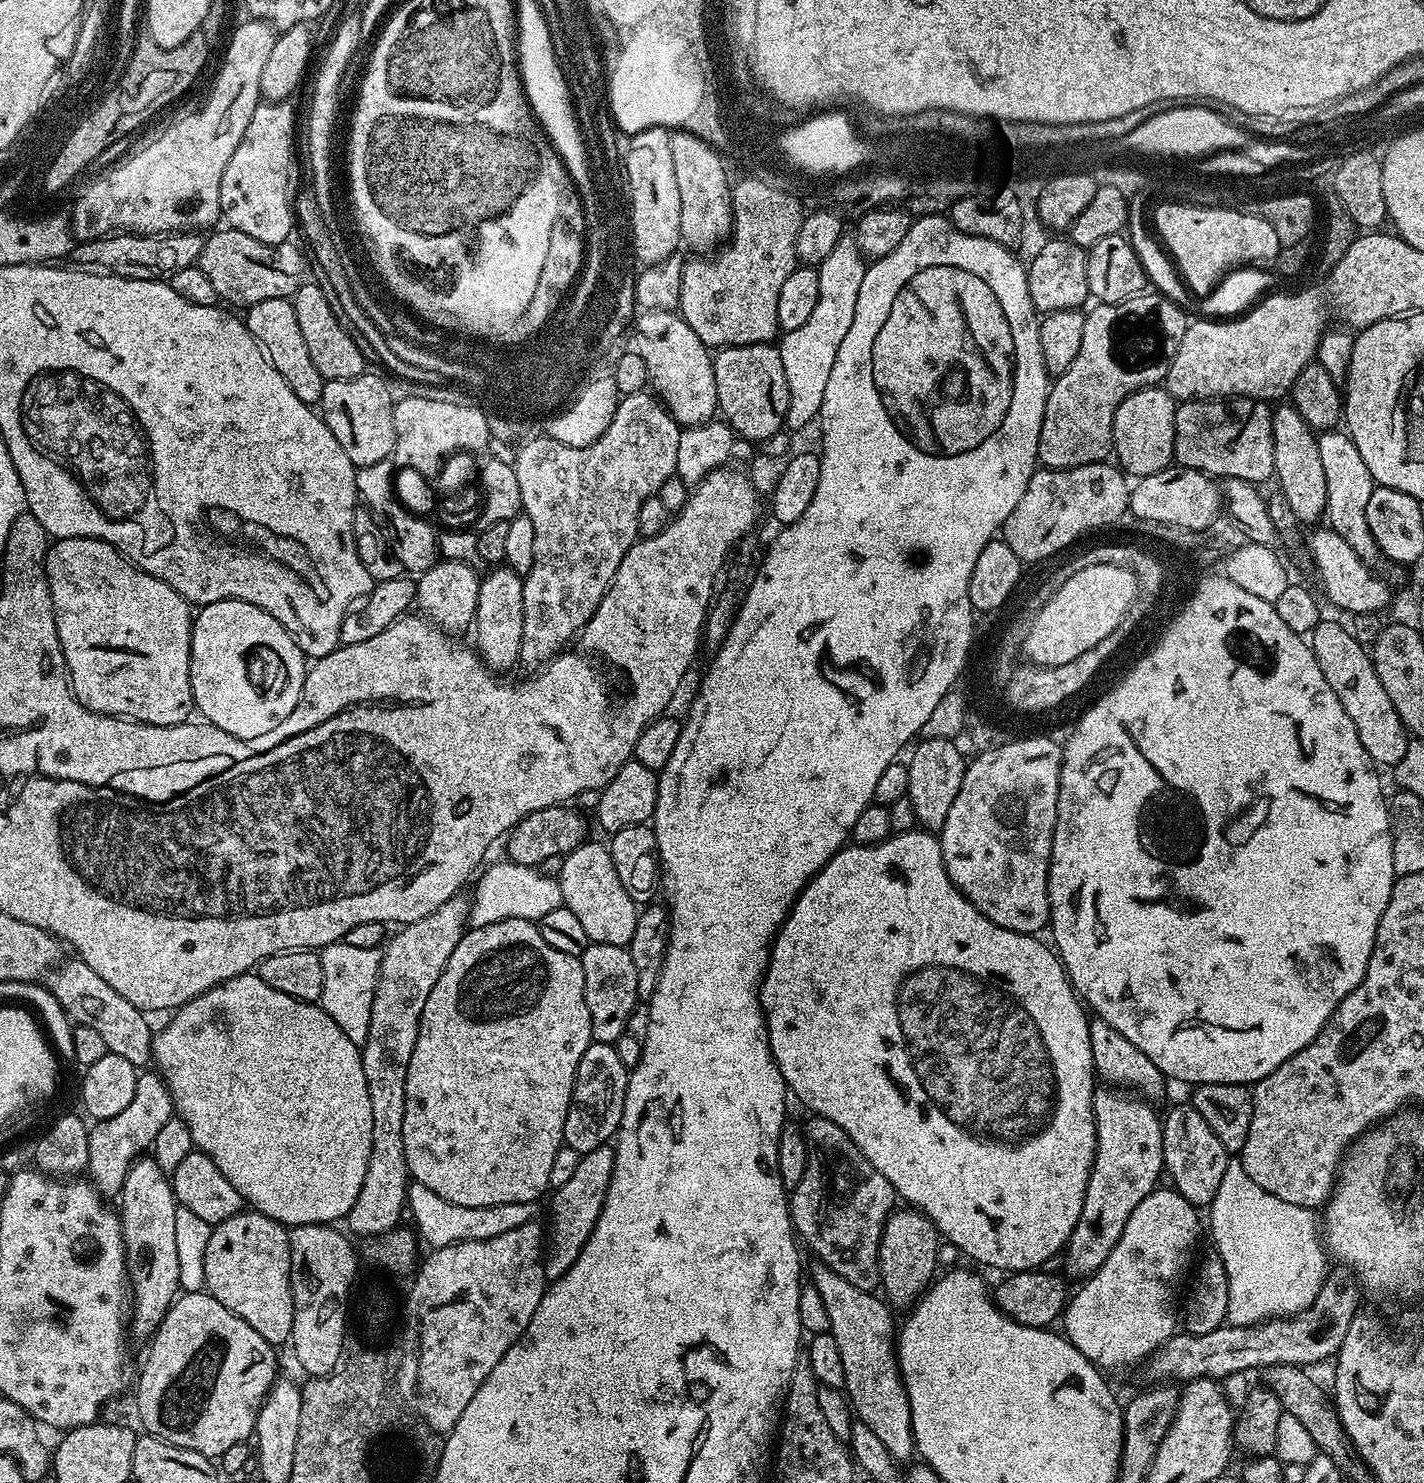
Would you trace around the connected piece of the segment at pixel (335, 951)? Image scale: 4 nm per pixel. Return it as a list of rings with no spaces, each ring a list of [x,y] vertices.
[[[337,942],[328,944],[320,952],[322,962],[322,994],[318,1001],[321,1008],[338,1022],[342,1034],[350,1042],[364,1045],[370,1034],[370,1016],[374,1006],[375,990],[380,977],[381,949],[363,948],[360,944]]]

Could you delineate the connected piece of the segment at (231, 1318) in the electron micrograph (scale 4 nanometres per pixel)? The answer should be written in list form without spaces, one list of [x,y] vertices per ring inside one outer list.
[[[208,1291],[184,1292],[183,1295],[172,1301],[172,1309],[164,1315],[164,1321],[156,1329],[150,1343],[152,1345],[149,1346],[148,1357],[144,1360],[140,1381],[136,1384],[136,1412],[140,1415],[141,1422],[144,1423],[143,1431],[147,1435],[156,1436],[159,1440],[165,1440],[179,1448],[194,1450],[209,1458],[218,1458],[222,1454],[226,1454],[226,1450],[230,1450],[230,1446],[245,1443],[255,1433],[258,1410],[267,1398],[268,1391],[272,1389],[272,1385],[278,1379],[278,1373],[276,1373],[277,1349],[270,1342],[266,1342],[266,1338],[262,1338],[262,1334],[258,1334],[258,1330],[246,1326],[246,1322],[242,1322],[242,1318],[238,1318],[238,1314],[230,1314],[230,1310],[226,1310],[226,1306],[222,1306],[222,1302],[218,1302],[218,1298],[211,1296]]]

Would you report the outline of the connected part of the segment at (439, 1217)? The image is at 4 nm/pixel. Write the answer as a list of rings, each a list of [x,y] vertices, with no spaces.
[[[415,1182],[408,1185],[407,1211],[412,1212],[411,1223],[418,1233],[419,1239],[428,1243],[429,1249],[445,1248],[451,1244],[460,1244],[464,1240],[489,1240],[498,1238],[498,1234],[506,1234],[514,1230],[514,1226],[533,1223],[536,1204],[510,1202],[502,1206],[454,1206],[446,1202],[446,1198],[438,1198],[434,1190],[426,1190],[426,1186]]]

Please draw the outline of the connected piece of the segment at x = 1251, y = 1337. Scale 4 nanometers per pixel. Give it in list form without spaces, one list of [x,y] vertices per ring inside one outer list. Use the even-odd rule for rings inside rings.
[[[1340,1266],[1333,1267],[1328,1273],[1318,1298],[1314,1298],[1312,1305],[1302,1310],[1297,1316],[1262,1320],[1258,1324],[1228,1324],[1210,1330],[1210,1334],[1197,1336],[1191,1336],[1189,1332],[1183,1330],[1177,1331],[1161,1348],[1156,1349],[1148,1357],[1146,1367],[1149,1374],[1153,1376],[1153,1381],[1187,1382],[1196,1380],[1200,1376],[1221,1378],[1220,1376],[1232,1376],[1235,1372],[1248,1372],[1251,1368],[1263,1370],[1274,1364],[1309,1366],[1308,1364],[1316,1364],[1319,1360],[1331,1361],[1346,1338],[1346,1330],[1350,1330],[1350,1322],[1361,1311],[1360,1292],[1362,1293],[1362,1285],[1351,1271]]]

